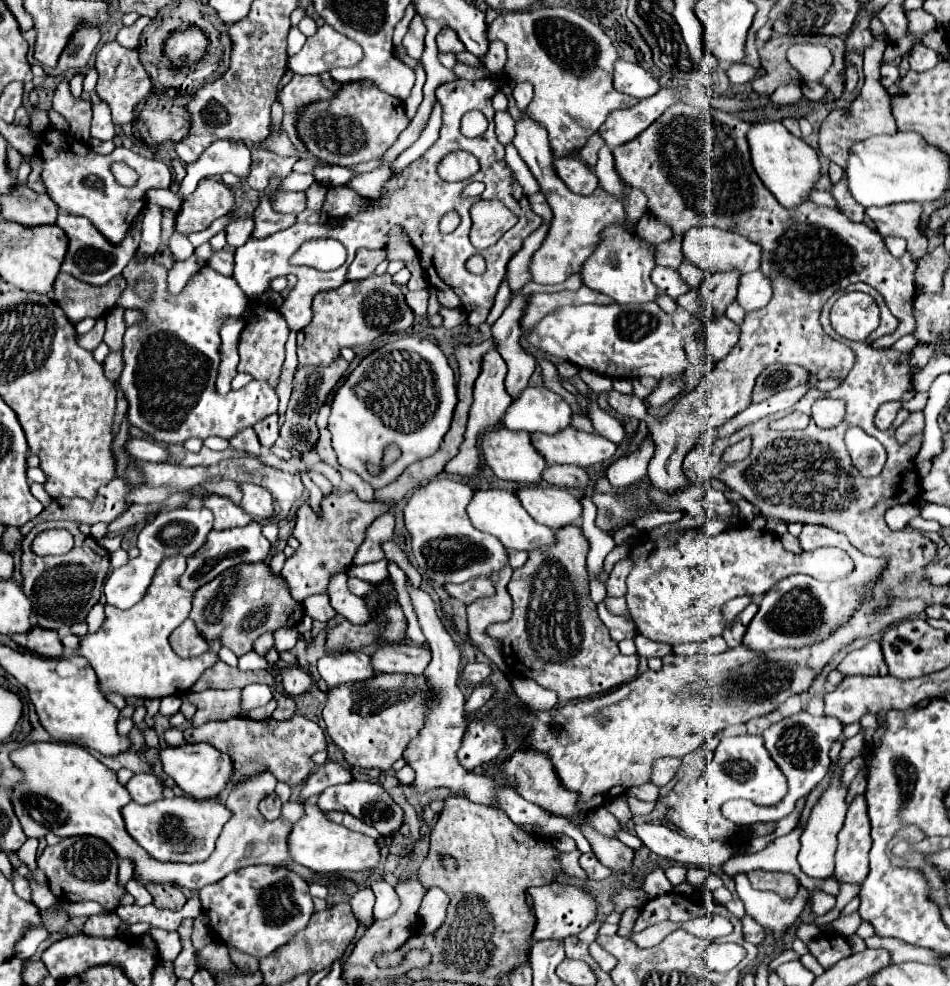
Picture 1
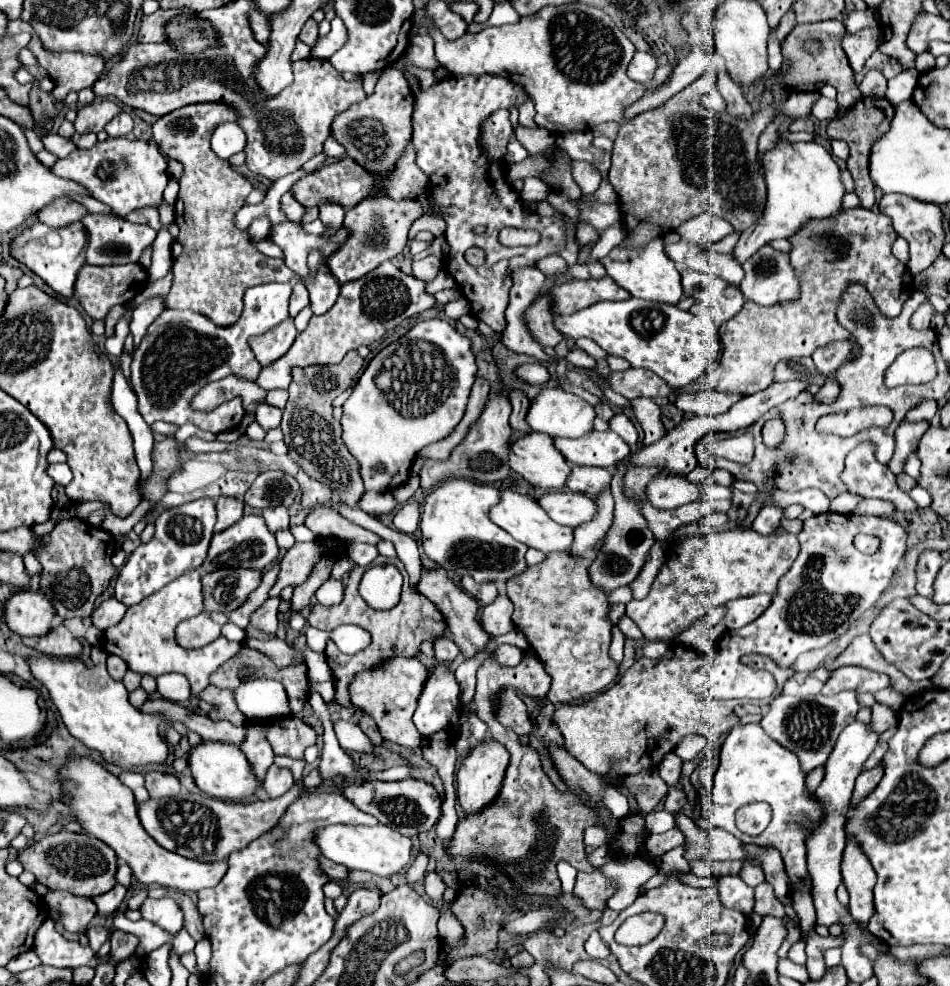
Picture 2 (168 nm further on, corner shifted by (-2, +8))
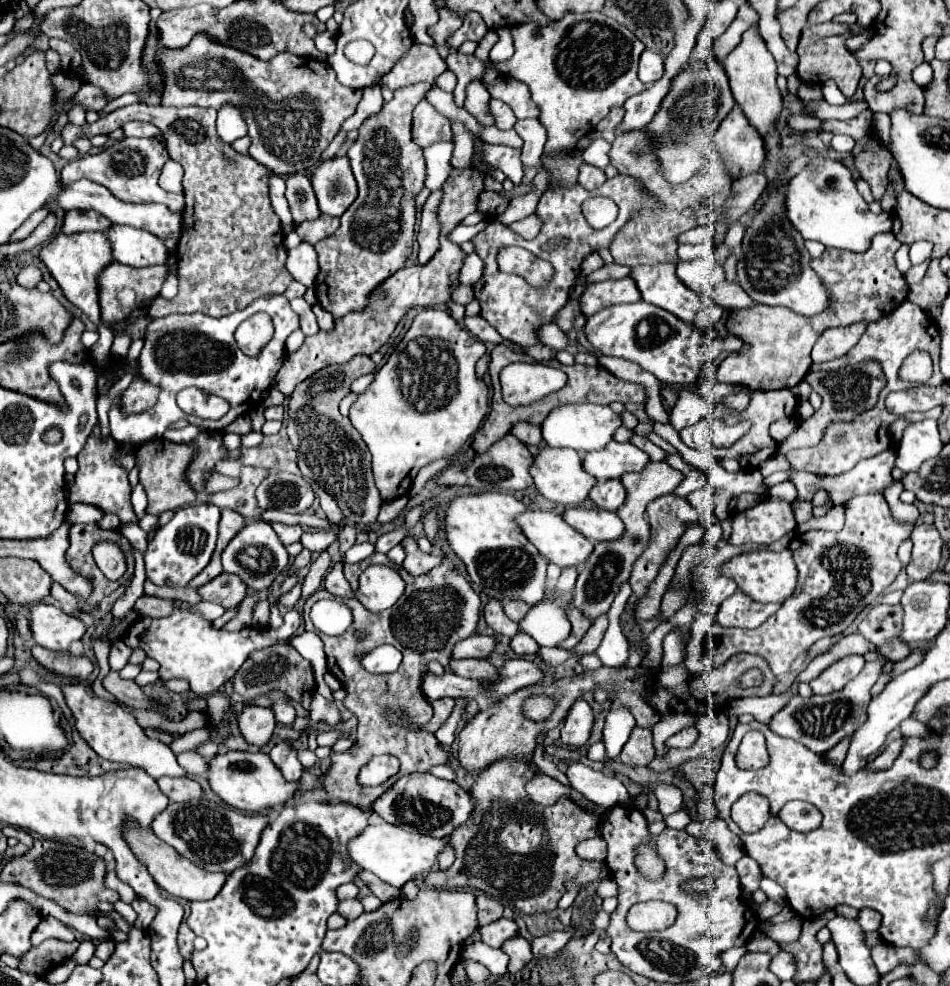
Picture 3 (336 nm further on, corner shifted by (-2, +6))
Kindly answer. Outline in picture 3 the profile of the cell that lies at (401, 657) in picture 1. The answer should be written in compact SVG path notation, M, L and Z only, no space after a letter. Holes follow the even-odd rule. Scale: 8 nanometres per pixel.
M473 634L461 642L455 644L451 652L451 660L463 660L463 658L487 658L495 648L493 636Z

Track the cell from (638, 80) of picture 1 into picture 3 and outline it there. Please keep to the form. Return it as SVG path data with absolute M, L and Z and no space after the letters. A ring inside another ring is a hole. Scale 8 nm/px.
M645 50L639 60L639 80L651 84L663 76L663 58L651 50Z

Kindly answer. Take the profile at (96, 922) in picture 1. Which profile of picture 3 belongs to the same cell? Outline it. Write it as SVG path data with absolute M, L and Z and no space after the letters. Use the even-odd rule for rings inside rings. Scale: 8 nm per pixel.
M101 940L101 942L97 944L97 948L95 948L95 956L101 958L103 962L107 962L109 956L113 954L113 950L115 950L115 942L113 942L113 940Z

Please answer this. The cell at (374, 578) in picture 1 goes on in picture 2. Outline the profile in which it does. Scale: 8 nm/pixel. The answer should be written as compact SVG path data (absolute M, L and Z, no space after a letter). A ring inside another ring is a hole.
M351 544L349 546L349 558L359 566L369 566L377 556L379 552L373 544Z

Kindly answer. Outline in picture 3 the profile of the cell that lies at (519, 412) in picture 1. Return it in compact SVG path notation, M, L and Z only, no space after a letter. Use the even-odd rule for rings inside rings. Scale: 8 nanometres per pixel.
M561 404L547 414L547 418L541 424L541 432L543 432L543 440L549 446L573 448L577 452L589 452L589 450L601 450L607 442L611 442L613 432L619 426L621 426L621 418L609 406L601 406L601 404Z

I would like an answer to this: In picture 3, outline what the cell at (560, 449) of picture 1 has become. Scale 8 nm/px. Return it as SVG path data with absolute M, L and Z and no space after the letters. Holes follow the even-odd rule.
M609 442L603 450L587 452L583 458L583 470L597 480L621 478L625 472L639 472L647 466L649 456L629 442Z

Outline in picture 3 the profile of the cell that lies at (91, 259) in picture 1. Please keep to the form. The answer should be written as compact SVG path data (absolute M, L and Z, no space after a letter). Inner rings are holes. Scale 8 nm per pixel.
M111 226L107 230L113 260L127 266L165 264L169 252L155 234L133 226Z

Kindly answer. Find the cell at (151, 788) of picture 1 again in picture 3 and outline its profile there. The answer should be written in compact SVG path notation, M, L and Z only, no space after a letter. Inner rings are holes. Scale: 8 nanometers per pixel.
M159 778L157 780L161 792L171 800L171 802L189 802L193 798L201 796L201 786L191 780L191 778Z

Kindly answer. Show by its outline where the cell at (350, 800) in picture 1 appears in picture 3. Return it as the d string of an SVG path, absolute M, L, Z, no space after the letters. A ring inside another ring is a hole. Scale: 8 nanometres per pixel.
M409 774L401 780L397 780L391 788L387 788L371 806L371 810L381 816L383 820L391 822L393 826L401 826L403 830L413 830L419 834L429 834L433 838L443 838L453 832L455 826L463 824L473 804L469 800L469 794L459 788L455 782L433 778L431 774Z

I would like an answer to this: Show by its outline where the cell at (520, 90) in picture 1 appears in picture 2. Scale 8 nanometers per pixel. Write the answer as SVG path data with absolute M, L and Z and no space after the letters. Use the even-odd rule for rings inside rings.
M527 100L521 108L519 108L519 124L523 128L535 128L535 120L533 120L533 114L535 114L535 108L533 108L533 102Z

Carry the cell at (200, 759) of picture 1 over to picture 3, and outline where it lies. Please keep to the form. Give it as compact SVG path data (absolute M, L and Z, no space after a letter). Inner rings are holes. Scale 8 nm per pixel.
M219 752L209 760L207 780L211 790L229 806L243 812L261 812L277 804L287 804L297 792L297 782L285 782L283 774L273 766L265 752Z

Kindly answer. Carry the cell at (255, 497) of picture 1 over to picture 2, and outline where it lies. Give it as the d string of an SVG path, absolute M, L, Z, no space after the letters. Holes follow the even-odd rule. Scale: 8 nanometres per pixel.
M265 508L263 510L263 518L271 530L271 534L279 532L279 530L289 530L289 512L287 508Z

